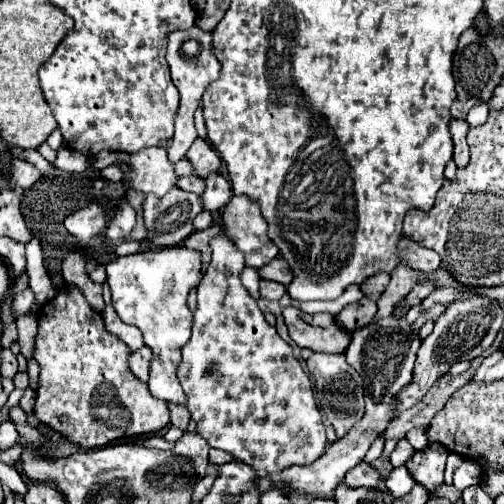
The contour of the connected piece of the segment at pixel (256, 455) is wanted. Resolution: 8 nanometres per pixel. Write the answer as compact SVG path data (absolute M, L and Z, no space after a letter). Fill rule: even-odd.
M220 220L222 232L210 240L212 262L198 284L198 304L194 310L192 338L182 346L182 360L176 376L186 394L186 408L196 422L196 434L202 436L212 448L232 454L234 460L242 460L252 466L258 478L268 478L290 464L312 464L326 452L326 428L322 424L320 410L314 400L314 392L296 360L292 346L284 342L276 328L264 320L254 298L240 282L244 270L244 256L226 234L226 226Z

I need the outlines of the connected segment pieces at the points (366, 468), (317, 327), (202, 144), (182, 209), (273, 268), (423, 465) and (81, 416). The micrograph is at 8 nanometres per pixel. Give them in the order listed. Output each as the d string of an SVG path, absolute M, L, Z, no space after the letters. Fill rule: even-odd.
M366 462L356 464L350 472L346 472L344 484L348 488L382 488L384 490L384 480L380 478L380 474Z
M294 306L284 308L282 316L290 338L300 348L310 348L312 352L346 352L350 344L352 334L334 316L310 316L304 320L306 316Z
M198 138L190 146L190 150L186 152L186 160L192 164L194 176L198 176L198 178L206 178L222 166L222 160L218 158L218 154L214 150L210 150L210 144L202 138Z
M172 188L162 198L146 196L142 210L144 226L148 230L146 240L166 248L182 244L194 232L192 220L202 212L202 202L198 194Z
M280 256L274 258L272 262L268 262L266 266L262 266L258 270L258 274L264 280L272 280L272 282L278 282L278 284L284 284L284 286L290 284L290 266Z
M430 444L424 450L416 452L408 462L406 468L416 484L424 486L430 496L442 486L444 482L444 468L446 468L448 452L442 444Z
M66 286L38 312L34 358L40 364L40 386L36 390L36 418L84 450L102 448L120 438L160 432L168 426L166 402L150 396L146 384L130 376L126 368L130 350L124 346L106 332L100 314L90 308L84 294Z

